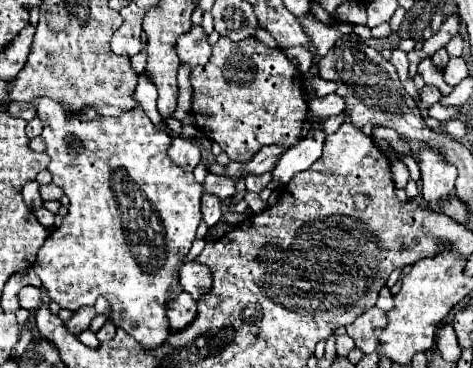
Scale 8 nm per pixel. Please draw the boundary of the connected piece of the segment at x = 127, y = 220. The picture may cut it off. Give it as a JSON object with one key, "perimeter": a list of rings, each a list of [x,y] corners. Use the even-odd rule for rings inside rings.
{"perimeter":[[[35,98],[35,102],[37,116],[43,120],[41,138],[51,156],[47,170],[53,174],[53,184],[61,186],[71,200],[69,214],[37,252],[35,274],[45,284],[49,298],[61,308],[73,312],[81,306],[93,306],[97,296],[105,296],[111,306],[109,319],[116,327],[131,334],[143,348],[161,346],[171,332],[167,302],[183,290],[179,284],[179,266],[201,222],[199,202],[203,186],[195,182],[191,172],[171,162],[167,148],[173,138],[161,132],[141,108],[133,108],[119,118],[99,116],[93,108],[69,116],[59,102],[51,102],[49,98]]]}

